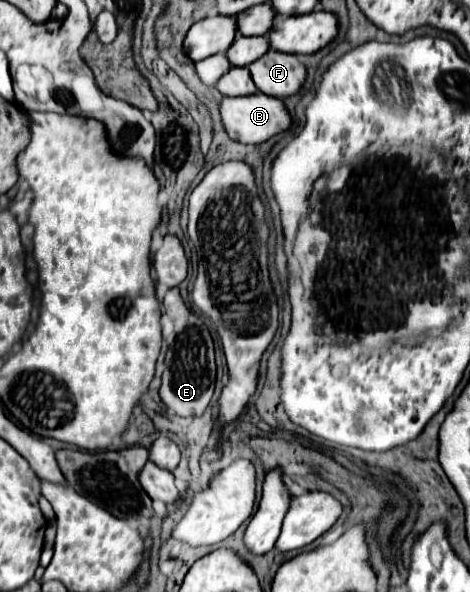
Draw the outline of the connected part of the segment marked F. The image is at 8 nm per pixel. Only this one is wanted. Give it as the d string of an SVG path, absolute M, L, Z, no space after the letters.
M270 49L248 67L258 91L280 99L298 93L308 75L306 65L296 55L278 49Z

